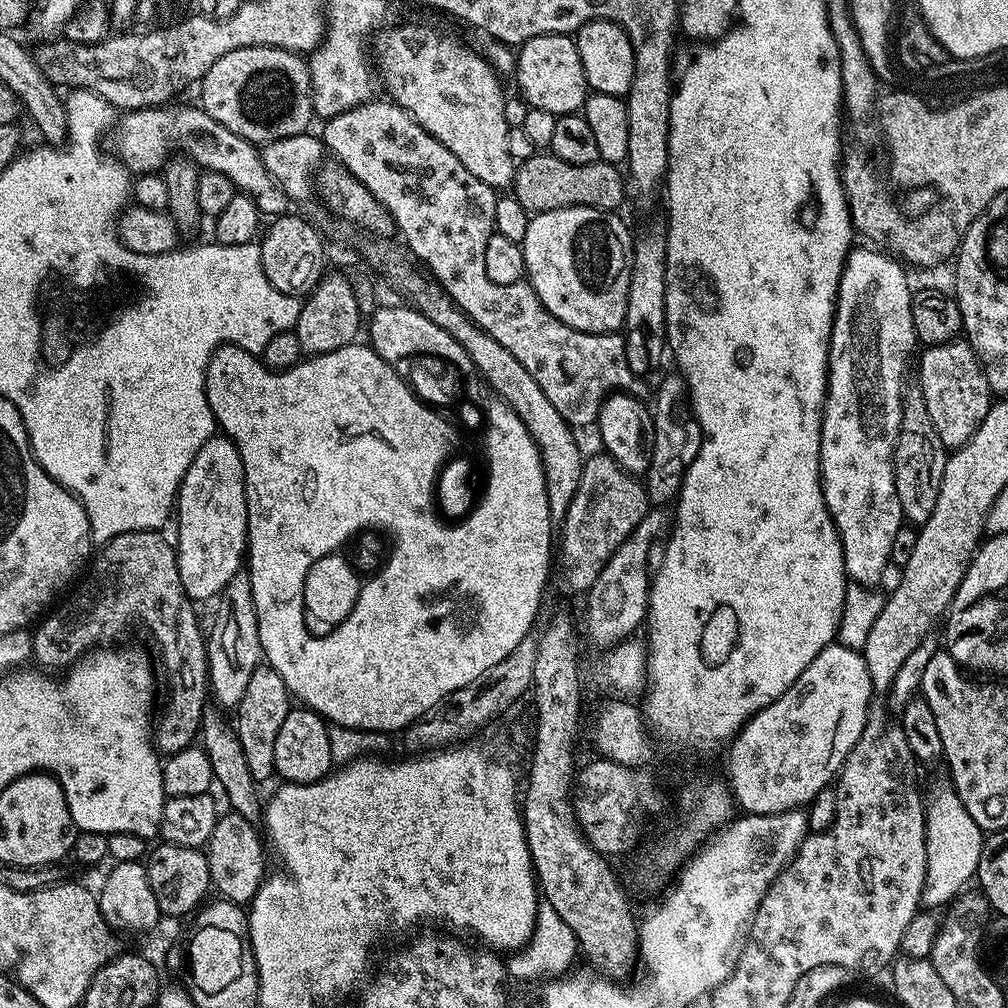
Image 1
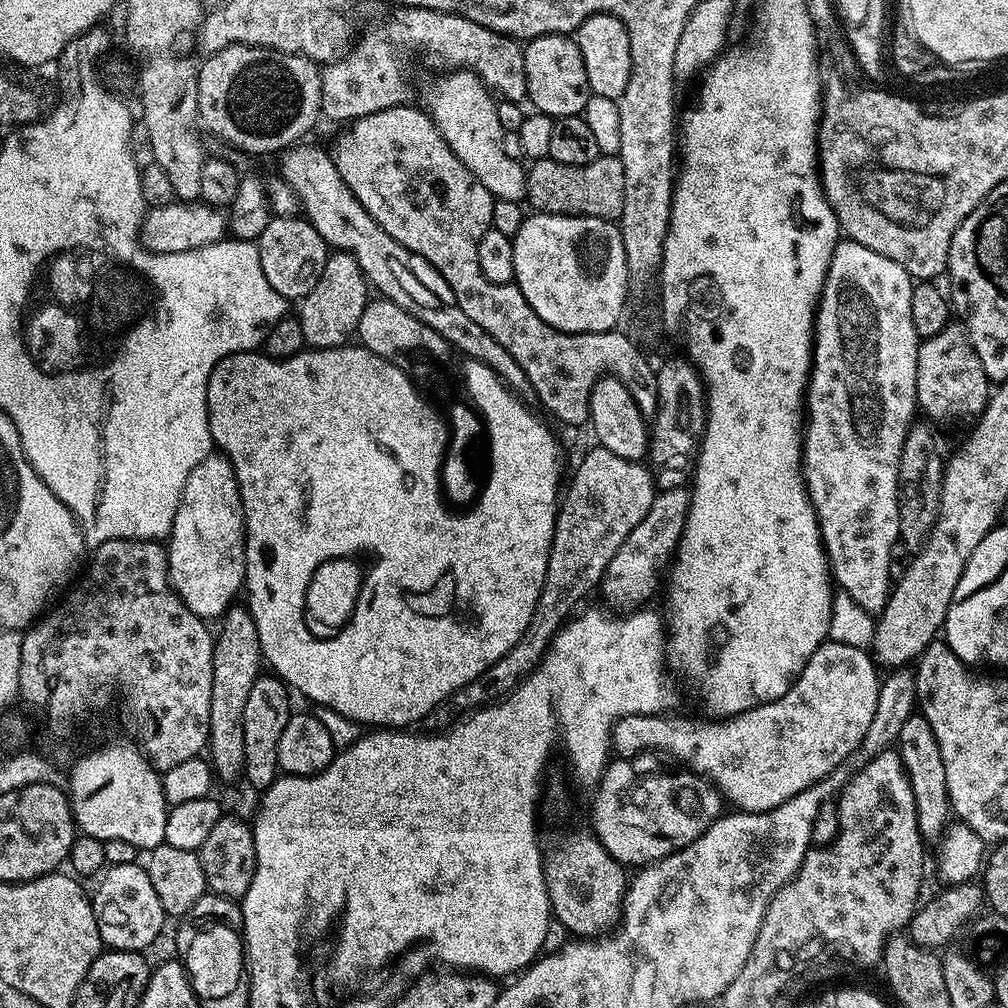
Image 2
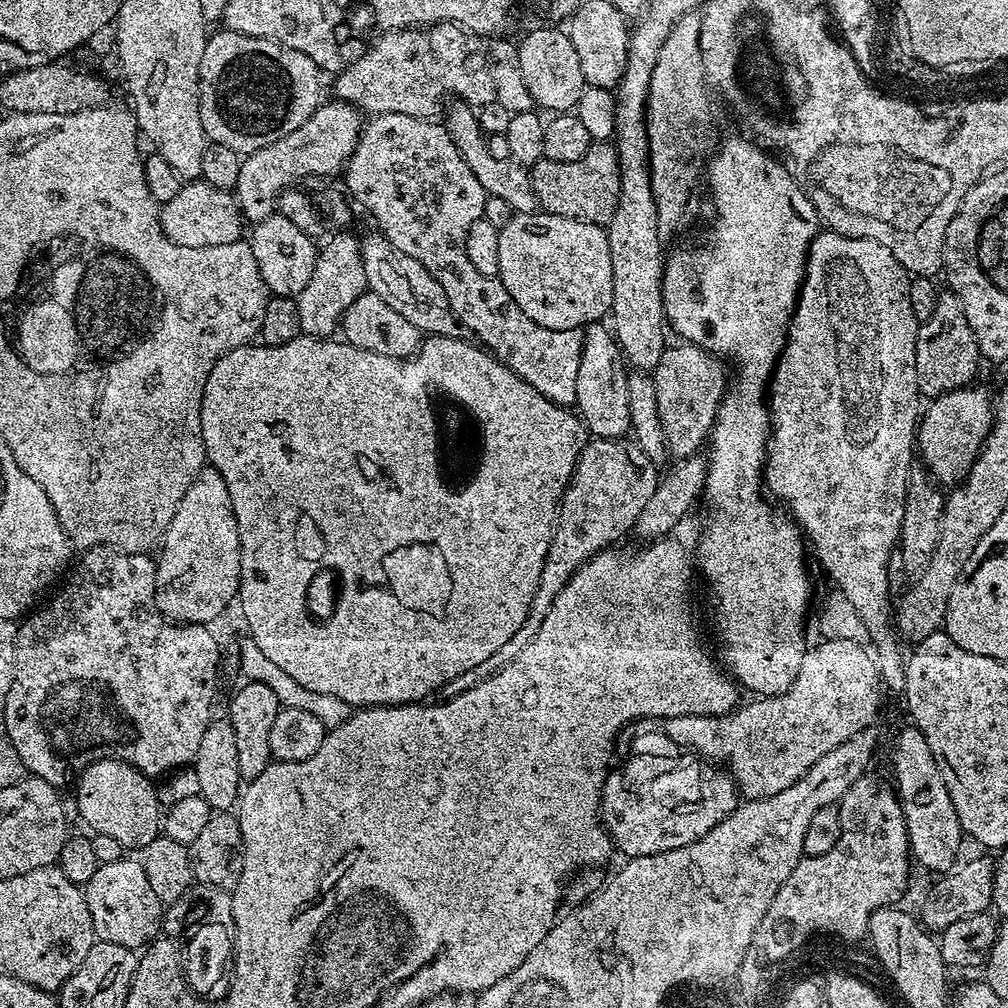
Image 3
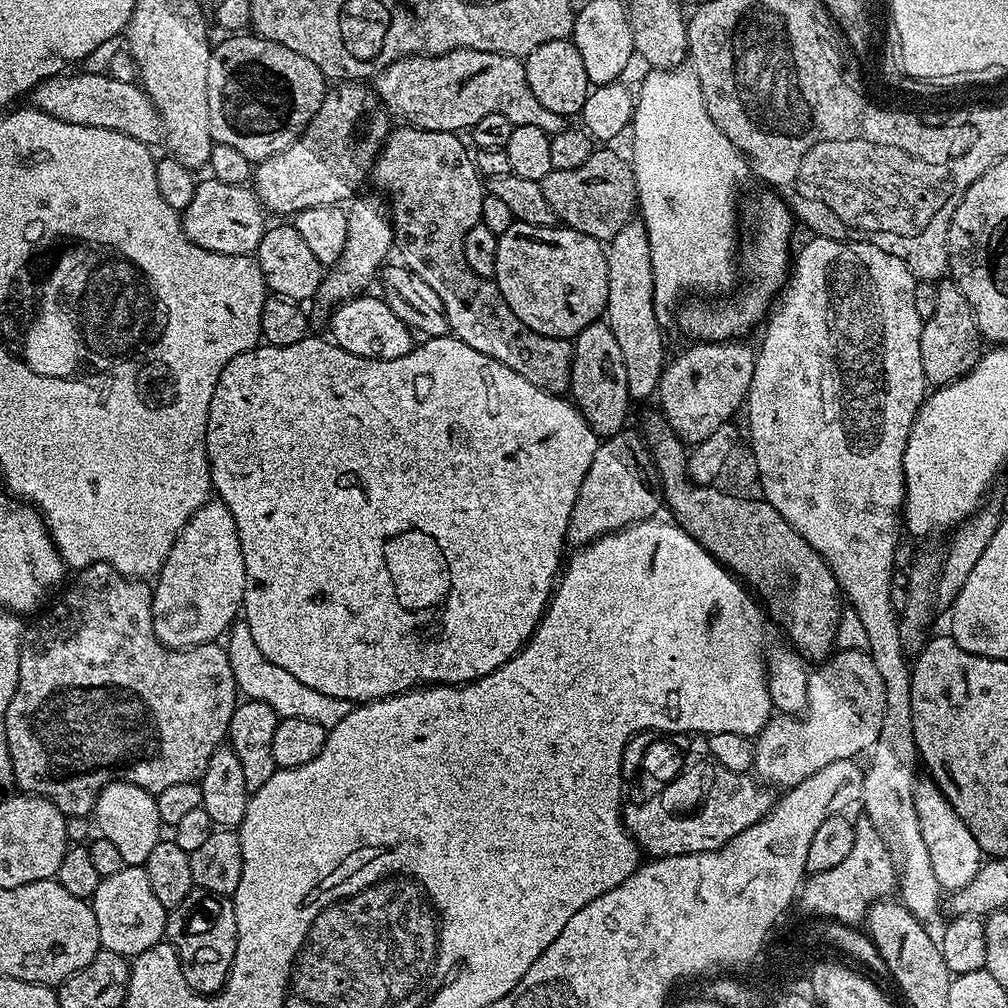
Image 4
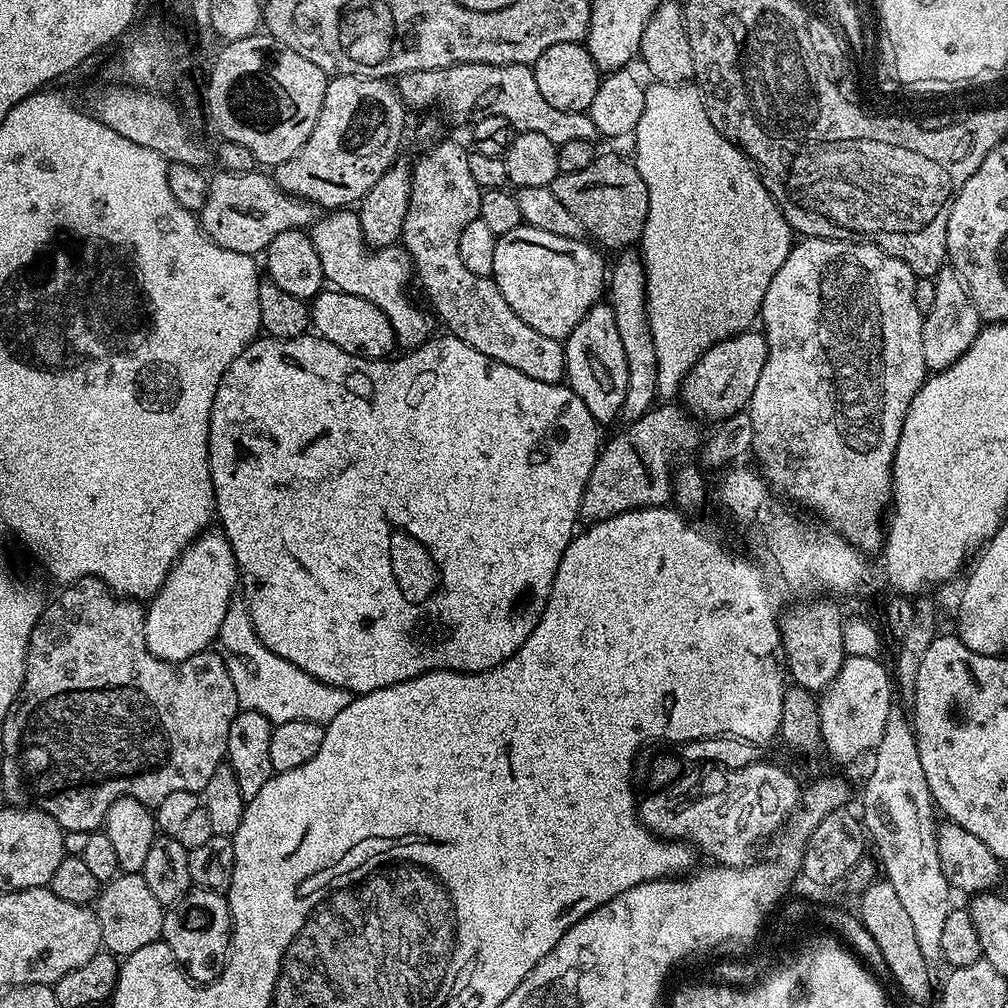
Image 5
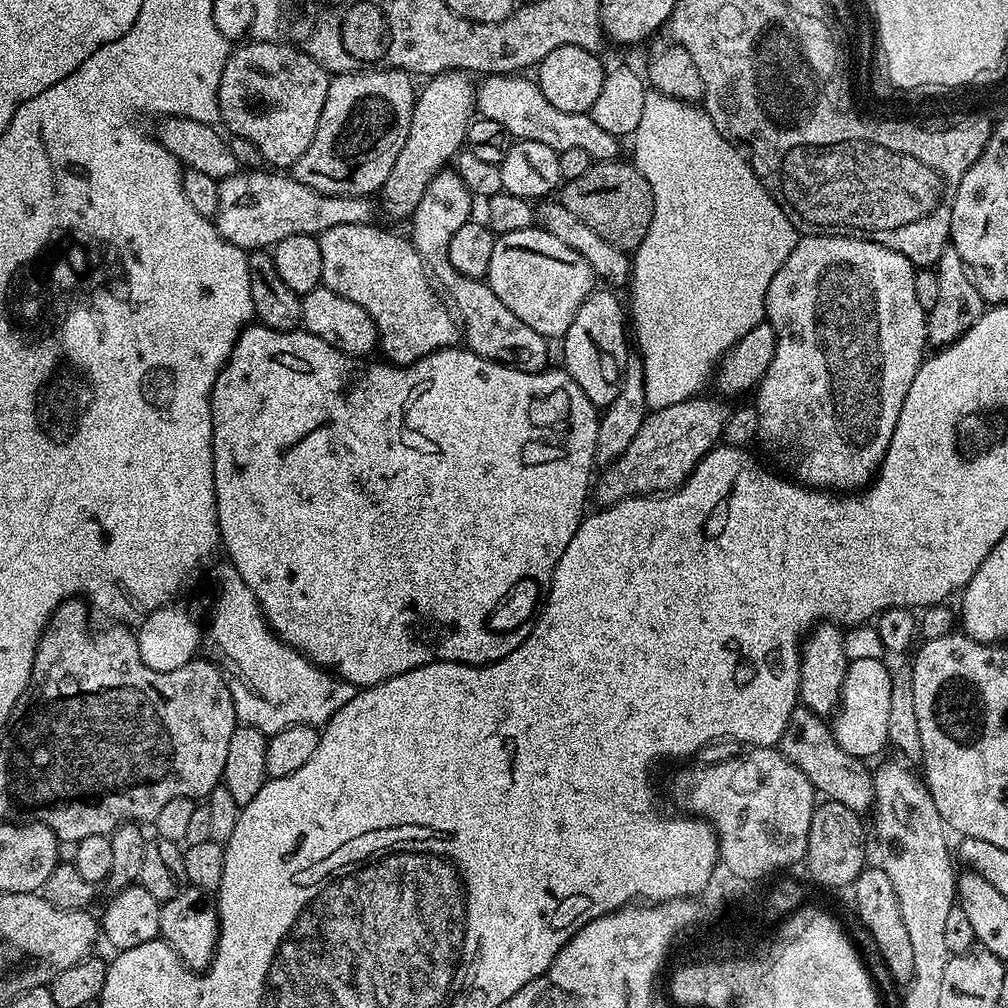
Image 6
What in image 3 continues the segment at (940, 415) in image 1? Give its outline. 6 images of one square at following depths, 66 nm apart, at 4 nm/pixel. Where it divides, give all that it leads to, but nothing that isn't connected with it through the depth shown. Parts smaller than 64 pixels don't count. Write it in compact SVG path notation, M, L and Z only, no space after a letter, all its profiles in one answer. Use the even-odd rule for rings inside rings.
M951 290L940 292L931 319L921 323L916 333L916 369L918 386L924 398L944 397L969 387L982 365L980 347L966 322L966 314L959 296Z

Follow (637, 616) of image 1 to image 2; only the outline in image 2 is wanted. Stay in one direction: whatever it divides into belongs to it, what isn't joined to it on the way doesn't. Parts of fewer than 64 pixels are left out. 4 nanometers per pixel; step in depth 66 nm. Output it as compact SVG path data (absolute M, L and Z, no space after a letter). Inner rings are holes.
M687 487L657 491L646 518L630 530L630 538L618 546L618 554L614 554L614 558L610 558L610 566L606 566L604 579L598 585L599 591L604 591L605 605L613 604L608 606L616 610L636 610L649 601L647 599L656 590L656 571L660 568L660 560L667 561L670 554L675 553L689 510L690 492Z

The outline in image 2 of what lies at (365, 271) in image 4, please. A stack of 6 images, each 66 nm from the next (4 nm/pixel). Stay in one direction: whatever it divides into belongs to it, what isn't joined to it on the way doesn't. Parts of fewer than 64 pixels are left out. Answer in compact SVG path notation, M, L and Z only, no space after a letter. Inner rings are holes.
M333 251L326 266L322 266L318 282L310 290L310 294L306 294L298 304L298 319L305 345L309 349L339 348L347 345L348 335L351 337L355 333L362 318L362 310L368 305L369 299L370 285L356 259L348 252Z

